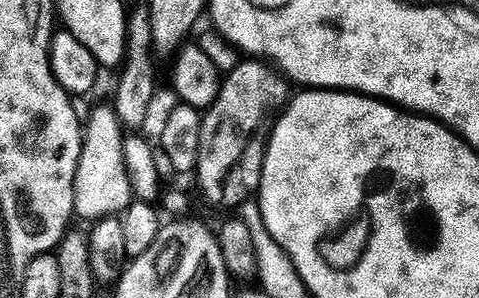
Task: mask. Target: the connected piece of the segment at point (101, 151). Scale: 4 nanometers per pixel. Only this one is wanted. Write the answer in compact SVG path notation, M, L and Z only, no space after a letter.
M105 103L99 106L90 115L89 121L87 117L84 122L79 167L75 171L73 211L86 223L95 222L103 217L120 215L135 199L125 166L125 138L126 134L112 104Z

